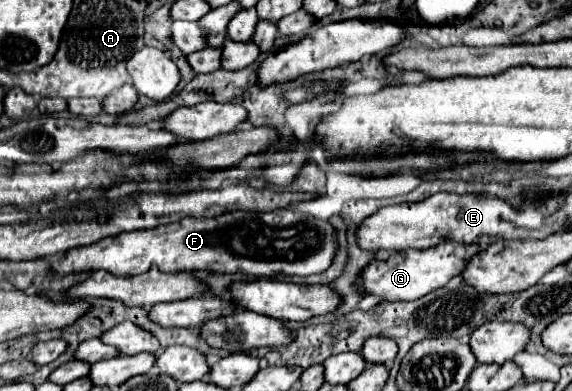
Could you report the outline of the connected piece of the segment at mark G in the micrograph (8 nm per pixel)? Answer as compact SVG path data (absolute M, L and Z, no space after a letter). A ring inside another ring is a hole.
M453 241L439 243L431 249L405 249L403 253L391 255L387 261L375 261L363 271L363 287L367 293L383 297L385 301L413 301L433 289L445 287L449 279L463 273L467 261L479 253L479 245L459 245Z

